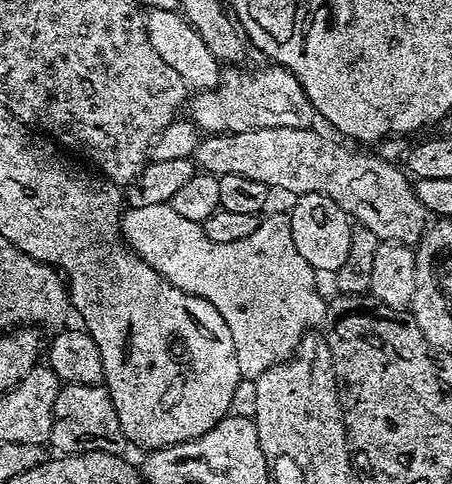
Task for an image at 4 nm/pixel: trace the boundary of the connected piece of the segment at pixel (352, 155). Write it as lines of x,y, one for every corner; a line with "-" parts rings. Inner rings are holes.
254,127
250,131
208,133
196,146
194,162
197,168
203,169
209,175
219,177
238,173
242,177
251,177
253,181
262,181
270,189
276,190
277,187
280,191
289,191
292,197
322,193
322,197
330,197
330,201
341,207
359,226
370,229
370,233
374,233
378,240
409,245
419,243
429,222
430,212
422,205
422,201
418,201
413,180
395,162
382,159
376,153
367,155
364,152
367,150
357,149
331,134
323,135
316,130
312,127

